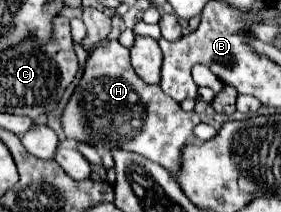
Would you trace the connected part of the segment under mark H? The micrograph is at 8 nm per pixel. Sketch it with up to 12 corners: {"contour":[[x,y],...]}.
{"contour":[[119,41],[91,51],[67,137],[171,173],[199,115],[137,77]]}

